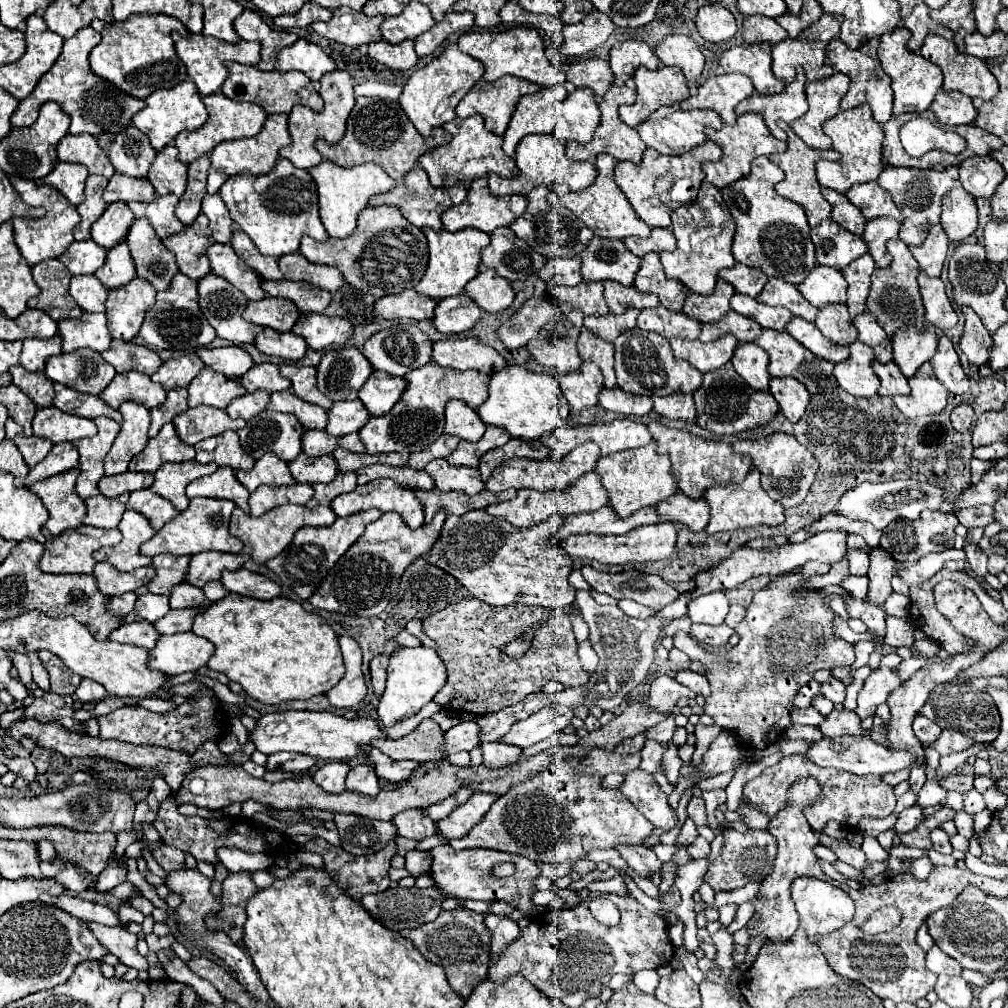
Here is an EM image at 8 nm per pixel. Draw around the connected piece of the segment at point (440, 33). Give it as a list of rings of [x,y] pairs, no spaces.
[[[443,20],[443,22],[435,24],[429,32],[417,36],[415,38],[415,52],[417,52],[417,56],[421,56],[421,58],[423,56],[431,56],[447,40],[449,34],[453,34],[453,28],[451,28],[451,24],[447,20]]]

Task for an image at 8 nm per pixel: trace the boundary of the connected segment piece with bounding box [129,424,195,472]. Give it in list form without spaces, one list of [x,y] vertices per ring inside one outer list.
[[[167,424],[161,432],[151,438],[143,452],[139,452],[131,462],[131,472],[155,472],[165,462],[185,462],[195,458],[195,448],[181,442],[175,434],[175,426]]]

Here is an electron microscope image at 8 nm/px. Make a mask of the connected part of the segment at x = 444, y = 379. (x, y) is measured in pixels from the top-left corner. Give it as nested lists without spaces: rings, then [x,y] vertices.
[[[431,360],[425,366],[407,372],[403,378],[407,380],[407,390],[401,394],[399,402],[391,408],[391,412],[379,418],[369,418],[367,426],[359,430],[361,442],[365,444],[369,454],[385,454],[385,452],[411,454],[415,450],[423,450],[443,434],[443,414],[445,414],[445,404],[449,400],[453,398],[463,400],[467,406],[475,410],[487,398],[489,376],[479,374],[475,370],[457,372],[451,368],[441,368]]]

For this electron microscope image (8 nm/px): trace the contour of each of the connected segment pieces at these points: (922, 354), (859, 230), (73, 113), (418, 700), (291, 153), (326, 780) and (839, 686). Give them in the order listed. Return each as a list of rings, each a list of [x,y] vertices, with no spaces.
[[[925,326],[923,332],[915,332],[913,328],[899,330],[891,340],[893,362],[901,368],[903,376],[913,378],[915,372],[933,358],[937,342],[937,332],[931,326]]]
[[[823,188],[823,196],[825,200],[831,204],[833,212],[831,212],[831,218],[843,226],[845,230],[857,234],[857,236],[863,236],[863,230],[865,230],[865,224],[867,220],[863,218],[863,214],[847,200],[845,194],[841,192],[835,192],[835,190],[827,190]]]
[[[91,26],[79,30],[77,36],[67,38],[65,40],[65,46],[63,46],[63,52],[57,58],[57,62],[37,82],[35,90],[25,100],[19,102],[17,110],[11,116],[11,124],[13,126],[19,126],[19,128],[21,126],[31,126],[37,120],[37,116],[39,116],[39,108],[45,102],[55,100],[71,116],[69,134],[91,134],[91,136],[99,138],[105,132],[119,134],[125,128],[129,128],[133,116],[145,106],[145,100],[135,98],[131,94],[123,94],[123,90],[115,90],[115,86],[111,86],[111,82],[103,82],[97,74],[91,74],[89,52],[99,42],[101,42],[101,34],[95,32]]]
[[[419,646],[419,648],[399,648],[389,658],[389,666],[387,666],[387,686],[385,686],[385,692],[383,692],[383,696],[379,700],[379,706],[377,706],[379,720],[385,726],[393,726],[399,720],[411,718],[427,702],[433,700],[433,696],[443,688],[445,680],[447,680],[445,664],[437,656],[435,650],[425,648],[425,646]]]
[[[335,70],[331,74],[325,74],[325,78],[319,80],[319,96],[325,102],[323,112],[313,112],[307,106],[295,106],[289,114],[289,134],[291,134],[291,146],[281,148],[281,156],[291,160],[297,168],[313,168],[319,166],[319,162],[323,160],[321,154],[315,148],[317,140],[325,140],[329,142],[329,146],[335,146],[343,134],[345,134],[345,122],[349,112],[355,106],[355,98],[353,98],[353,78],[345,72],[345,70]]]
[[[327,762],[315,772],[313,780],[323,790],[327,790],[331,794],[339,794],[345,790],[345,776],[349,770],[351,770],[351,766],[347,762]]]
[[[829,678],[829,682],[821,684],[821,692],[825,698],[829,698],[833,704],[841,704],[845,700],[845,686],[837,678]]]

